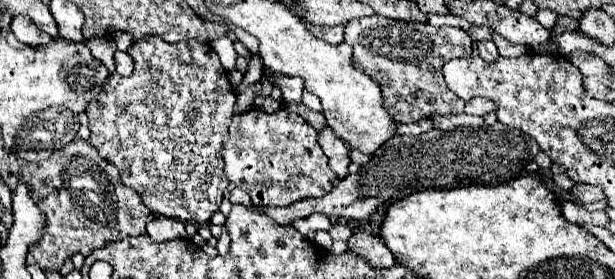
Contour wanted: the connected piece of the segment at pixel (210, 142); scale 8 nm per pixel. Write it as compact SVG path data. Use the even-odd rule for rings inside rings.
M162 38L134 40L128 54L134 60L134 72L128 78L110 76L104 90L86 108L90 120L90 144L98 154L114 164L120 180L134 188L142 202L156 214L178 218L180 222L204 224L220 208L228 178L224 174L222 148L228 140L232 108L236 104L234 88L228 82L228 72L222 68L218 54L200 42L168 44Z

